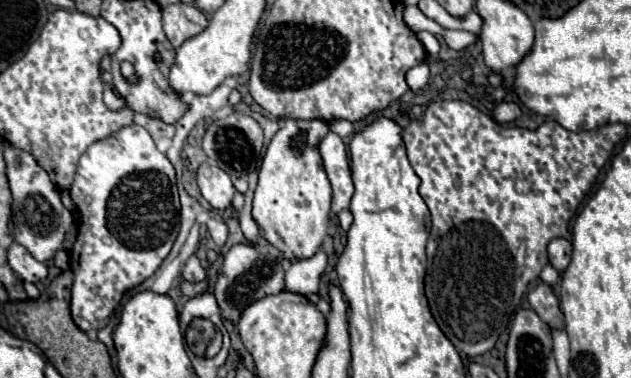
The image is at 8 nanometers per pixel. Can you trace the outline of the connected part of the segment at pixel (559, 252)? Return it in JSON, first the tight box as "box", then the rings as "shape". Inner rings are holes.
{"box":[548,239,572,273],"shape":[[[554,239],[548,243],[548,261],[558,273],[562,273],[568,267],[570,253],[572,253],[572,245],[566,239]]]}

